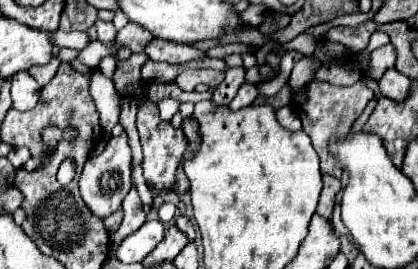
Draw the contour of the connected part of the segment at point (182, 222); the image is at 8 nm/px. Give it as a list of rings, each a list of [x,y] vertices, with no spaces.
[[[179,215],[177,217],[177,221],[175,221],[175,225],[189,237],[189,241],[193,241],[195,239],[195,227],[193,227],[193,223],[189,221],[189,217],[185,217],[185,215]]]

